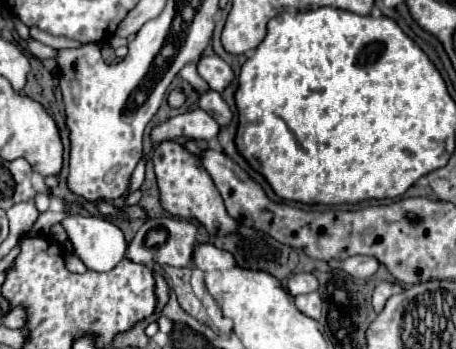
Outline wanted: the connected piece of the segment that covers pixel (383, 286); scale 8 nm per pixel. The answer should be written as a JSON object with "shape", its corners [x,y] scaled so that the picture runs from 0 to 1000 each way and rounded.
{"shape":[[[833,808],[825,814],[820,825],[820,848],[816,848],[816,877],[825,894],[833,894],[846,871],[846,860],[860,848],[860,842],[877,842],[882,837],[882,819],[877,814],[864,814],[864,808]]]}

